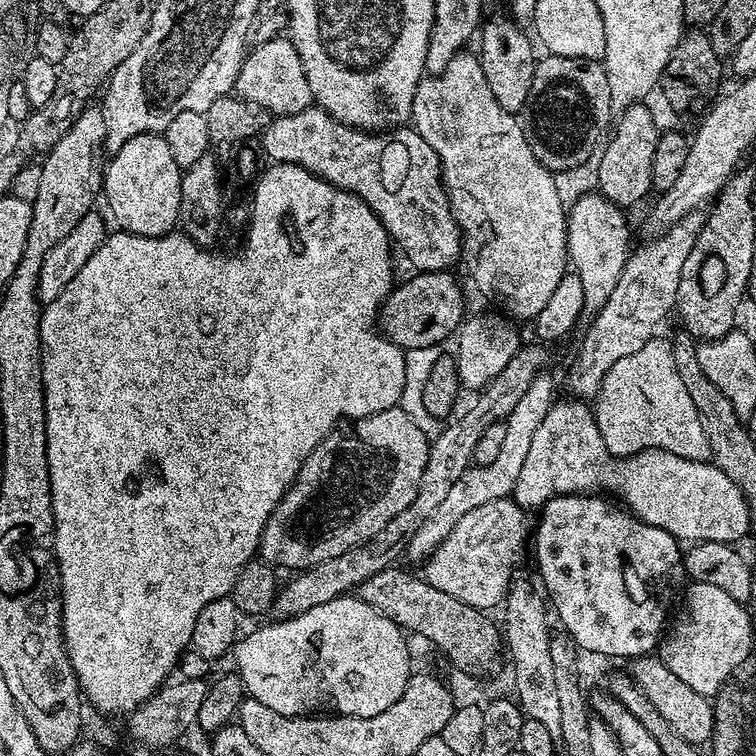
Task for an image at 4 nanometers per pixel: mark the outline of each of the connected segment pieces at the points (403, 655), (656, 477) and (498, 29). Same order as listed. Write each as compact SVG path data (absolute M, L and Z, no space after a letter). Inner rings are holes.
M345 594L343 596L339 596L338 598L334 598L330 602L322 602L322 606L314 606L314 610L306 610L304 614L298 614L294 618L290 618L289 620L272 620L271 622L267 622L268 624L264 624L261 628L256 628L252 633L249 634L248 637L237 639L234 645L234 656L236 652L236 664L234 664L235 671L240 673L240 677L242 678L242 682L244 683L245 693L251 699L257 700L258 702L262 702L262 706L270 706L270 710L274 710L278 714L282 714L283 716L307 716L309 714L339 714L342 716L357 716L358 718L374 718L374 714L382 714L382 710L386 710L389 706L394 706L394 702L398 702L398 698L402 698L402 690L406 690L406 686L408 685L408 679L412 677L414 671L414 665L412 665L412 660L408 657L408 644L404 641L405 633L402 631L400 625L395 624L390 618L386 618L380 612L376 612L372 609L371 606L365 604L361 600L359 600L355 595Z
M567 398L568 400L561 399L559 402L553 403L552 408L546 414L546 418L542 418L542 426L538 426L538 430L534 430L534 442L530 442L530 450L526 454L526 463L522 465L522 474L518 474L518 482L516 483L516 491L514 499L517 504L521 506L543 506L552 500L555 496L574 496L577 494L596 494L604 493L609 497L615 498L627 511L632 515L639 518L643 524L649 524L651 528L661 528L665 532L675 536L677 541L684 542L701 542L709 540L710 542L718 542L724 544L735 545L743 538L744 535L749 535L749 528L751 526L751 518L748 510L748 499L744 497L744 492L737 484L731 480L726 473L720 469L715 462L707 462L703 464L702 461L696 460L692 456L679 456L673 452L667 452L665 448L657 450L645 450L636 453L635 456L615 456L610 449L606 446L606 442L600 433L600 427L596 424L596 413L591 407L588 408L583 399L580 398Z
M515 19L509 20L492 20L483 25L482 31L478 36L478 44L480 40L480 49L478 55L480 65L486 74L486 82L490 86L490 90L494 90L494 98L498 98L498 106L502 106L508 112L513 114L519 113L519 108L523 109L528 102L528 95L532 93L532 83L536 77L536 65L538 63L538 55L532 49L533 37L523 32L521 25Z

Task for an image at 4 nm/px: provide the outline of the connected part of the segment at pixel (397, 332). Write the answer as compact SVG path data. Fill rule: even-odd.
M417 271L413 280L397 283L380 306L379 331L401 350L443 345L448 335L455 333L466 319L464 292L451 271Z

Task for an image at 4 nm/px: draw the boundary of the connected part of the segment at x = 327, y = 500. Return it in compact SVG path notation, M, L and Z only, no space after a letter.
M400 406L375 412L373 416L363 417L359 421L360 432L340 432L334 430L302 462L288 493L280 499L278 506L264 523L262 538L258 549L259 555L267 563L281 569L303 570L313 568L326 558L346 554L354 546L374 538L390 518L401 510L406 510L420 489L422 470L426 470L430 436L420 429L417 417Z

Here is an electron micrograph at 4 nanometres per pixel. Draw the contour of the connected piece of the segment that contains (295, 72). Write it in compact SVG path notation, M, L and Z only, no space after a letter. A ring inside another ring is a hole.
M284 34L276 36L270 42L255 45L245 55L238 70L234 92L246 102L265 108L273 117L298 114L298 110L306 110L314 104L302 58L291 39Z

